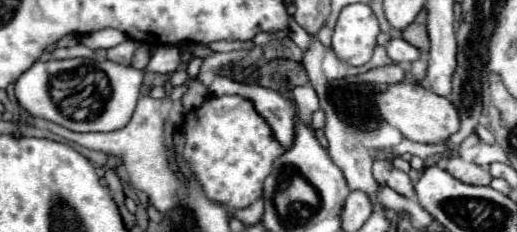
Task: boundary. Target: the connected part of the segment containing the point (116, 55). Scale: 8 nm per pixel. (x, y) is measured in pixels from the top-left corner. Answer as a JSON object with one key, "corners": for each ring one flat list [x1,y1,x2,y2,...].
{"corners":[[128,38,126,42,122,42,122,44,114,46,114,48,108,48,106,58,112,60,112,62,118,62,122,66,130,66,130,60,132,60,132,54,136,52,136,48,138,48,138,42]]}

